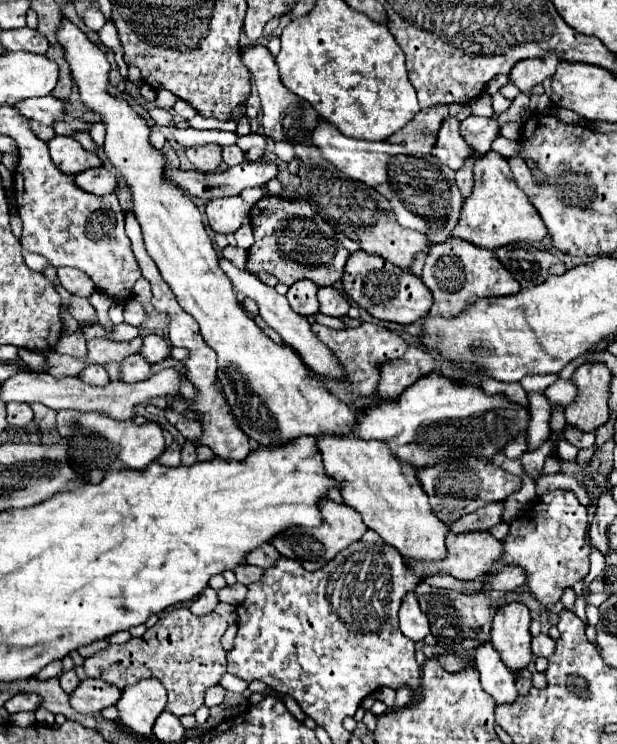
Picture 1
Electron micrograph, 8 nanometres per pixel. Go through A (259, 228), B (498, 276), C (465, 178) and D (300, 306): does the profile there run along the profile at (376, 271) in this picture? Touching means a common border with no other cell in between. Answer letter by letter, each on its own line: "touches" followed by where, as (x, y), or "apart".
A: touches (344, 266)
B: touches (430, 291)
C: apart
D: apart

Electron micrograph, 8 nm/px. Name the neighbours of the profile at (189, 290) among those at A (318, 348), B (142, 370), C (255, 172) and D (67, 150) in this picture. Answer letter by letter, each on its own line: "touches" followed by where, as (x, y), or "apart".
A: touches (301, 358)
B: apart
C: touches (174, 184)
D: touches (103, 157)

